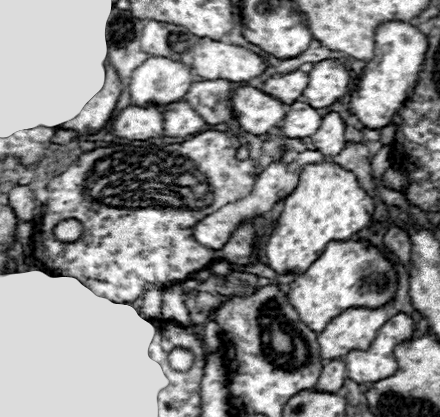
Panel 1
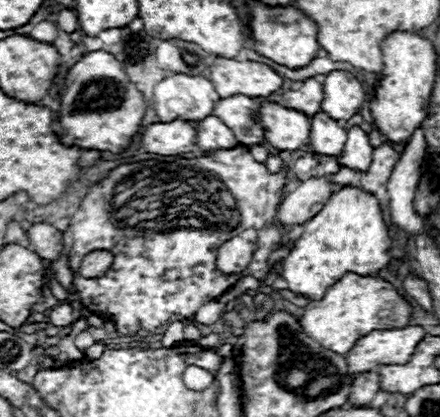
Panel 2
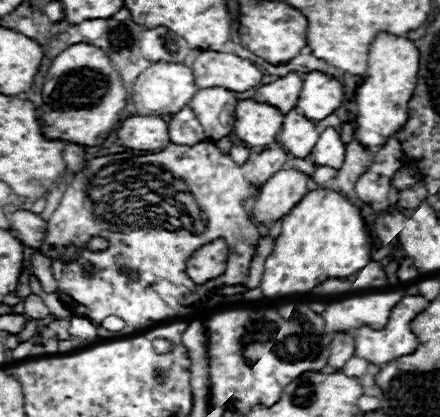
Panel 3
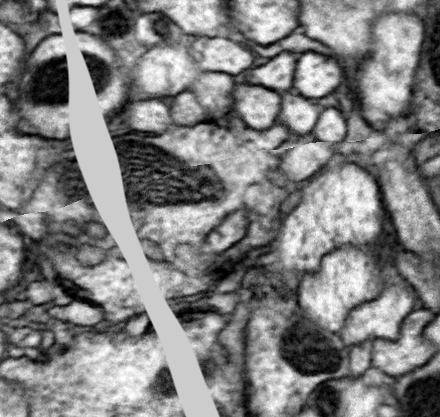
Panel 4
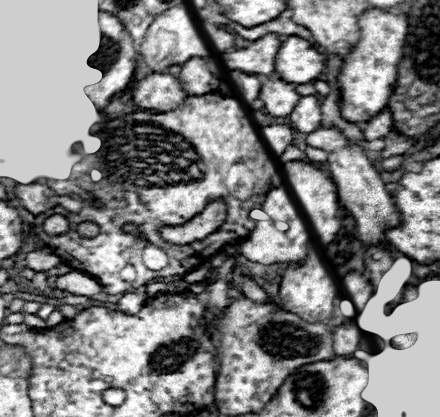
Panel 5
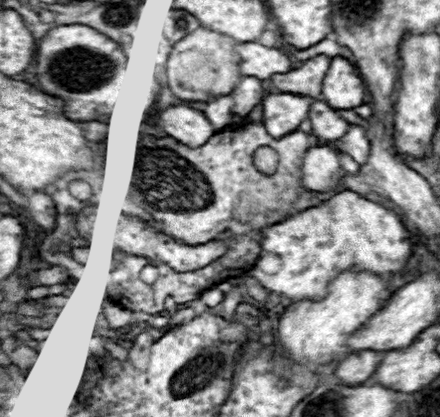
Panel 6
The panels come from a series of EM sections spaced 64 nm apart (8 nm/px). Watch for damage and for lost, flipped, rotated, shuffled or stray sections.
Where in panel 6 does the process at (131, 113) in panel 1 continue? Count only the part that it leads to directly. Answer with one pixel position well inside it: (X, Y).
(190, 127)

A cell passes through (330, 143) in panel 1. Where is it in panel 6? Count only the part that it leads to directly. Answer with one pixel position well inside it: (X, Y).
(357, 144)

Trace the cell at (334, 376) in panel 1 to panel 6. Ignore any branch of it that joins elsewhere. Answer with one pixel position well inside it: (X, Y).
(358, 368)

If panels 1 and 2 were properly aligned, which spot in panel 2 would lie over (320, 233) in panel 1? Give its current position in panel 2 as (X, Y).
(335, 260)

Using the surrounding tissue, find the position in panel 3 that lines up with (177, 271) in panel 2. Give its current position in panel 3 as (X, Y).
(149, 272)

